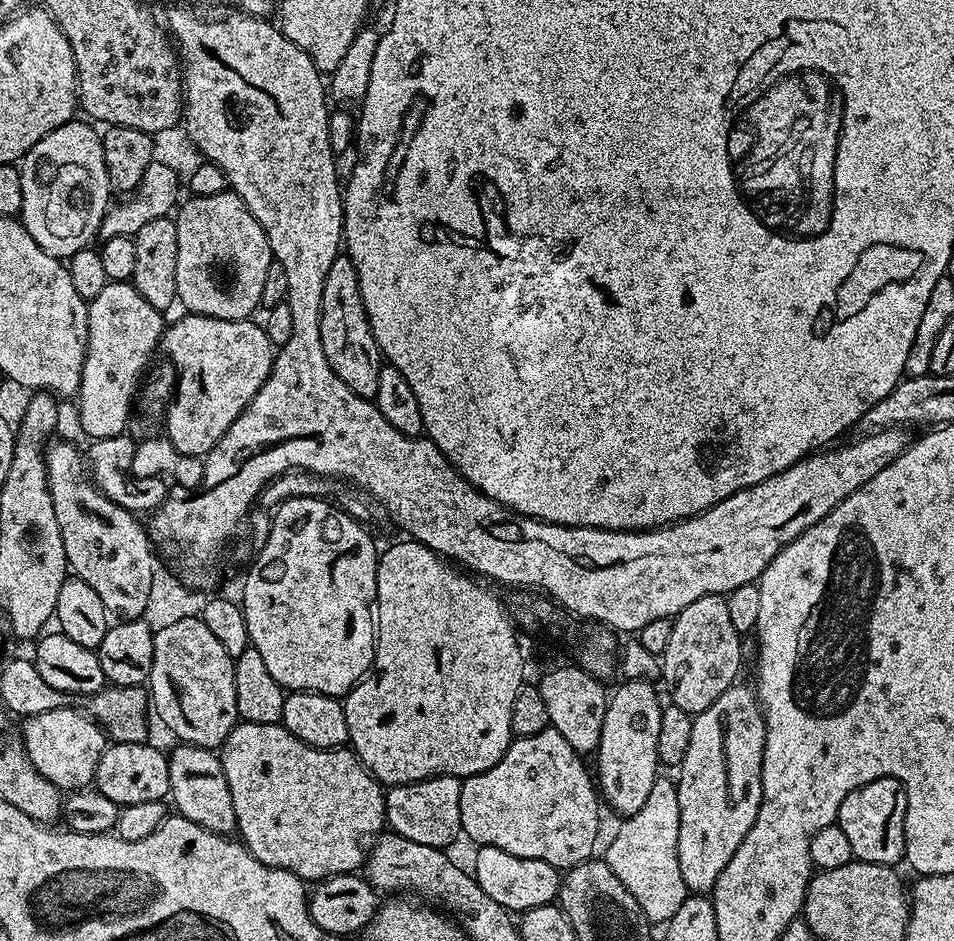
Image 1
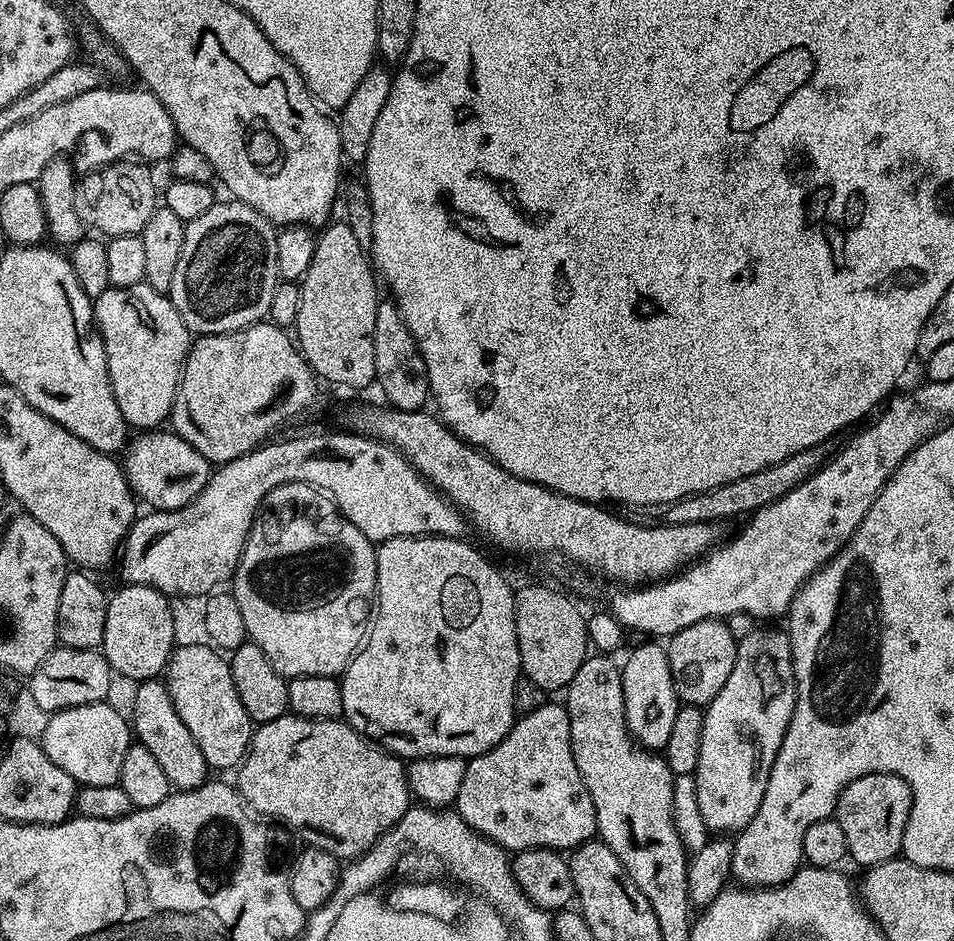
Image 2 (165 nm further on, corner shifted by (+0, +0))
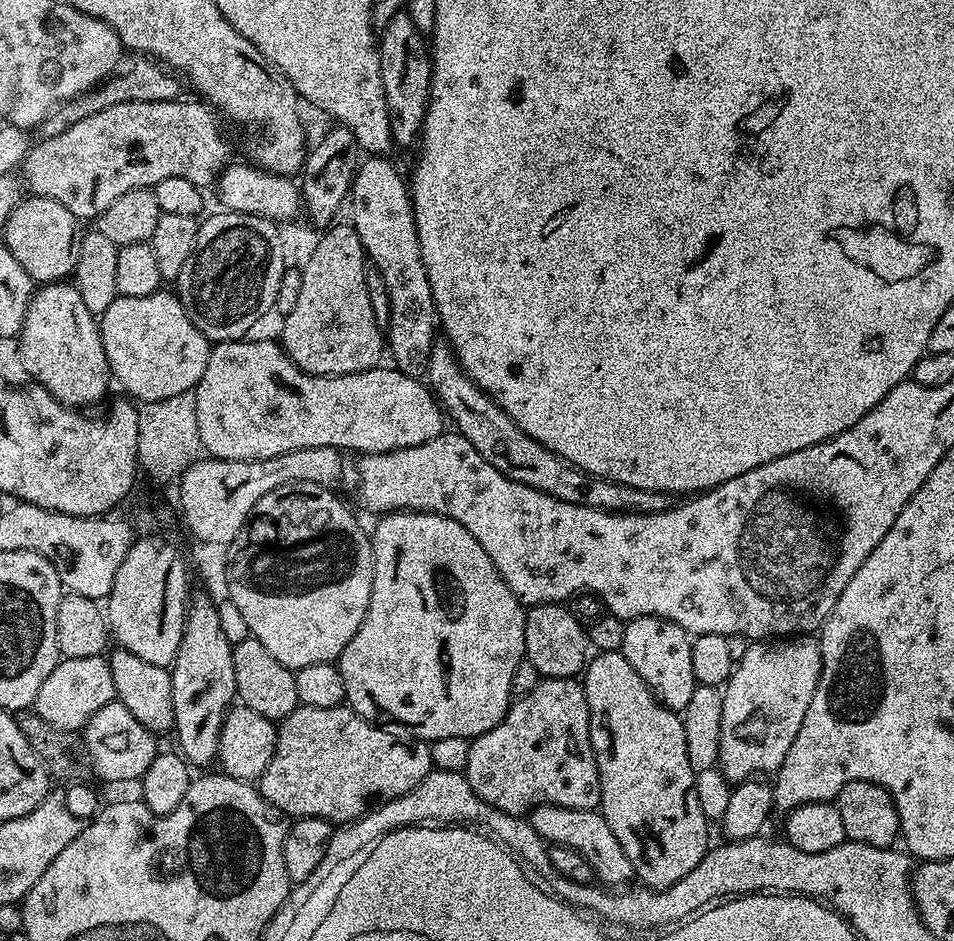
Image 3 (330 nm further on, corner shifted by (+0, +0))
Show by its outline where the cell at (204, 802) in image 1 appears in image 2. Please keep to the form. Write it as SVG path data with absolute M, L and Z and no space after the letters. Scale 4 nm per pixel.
M160 678L142 680L135 685L135 688L136 693L132 696L132 716L130 712L130 727L135 739L142 746L146 746L146 750L150 750L150 754L154 754L154 759L161 764L169 785L173 789L185 792L202 786L210 776L208 763L206 758L202 758L202 750L198 746L198 742L194 742L194 734L190 734L190 730L186 730L186 722L182 722L182 718L178 718L178 710L174 710L174 702L168 693L167 683Z

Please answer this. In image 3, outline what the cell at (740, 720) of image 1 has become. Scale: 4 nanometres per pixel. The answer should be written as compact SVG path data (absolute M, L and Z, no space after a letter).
M811 635L749 643L746 655L733 667L732 675L722 688L722 742L718 767L729 782L760 778L780 769L786 754L790 754L790 746L794 746L794 738L798 738L798 730L802 730L802 718L806 718L806 710L810 710L810 698L816 693L821 670L820 642Z

